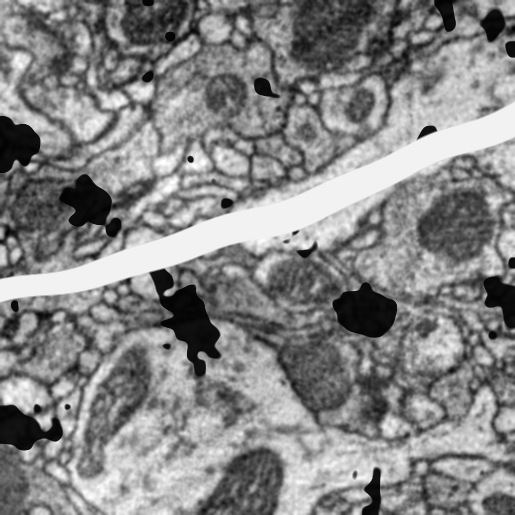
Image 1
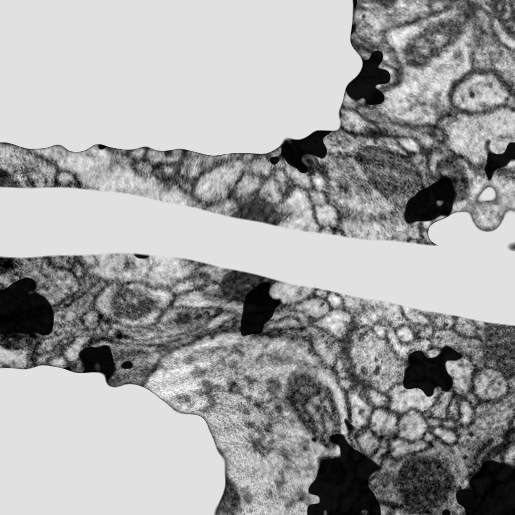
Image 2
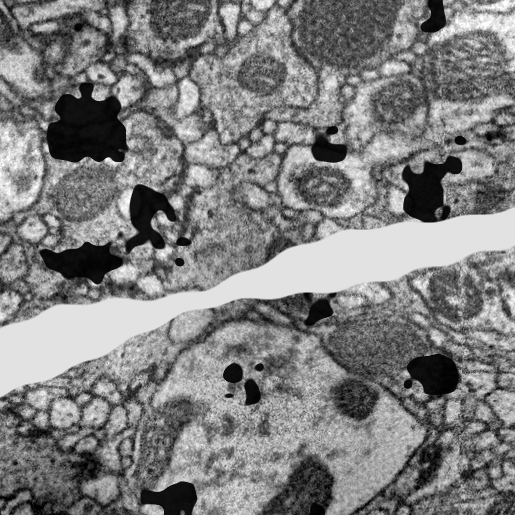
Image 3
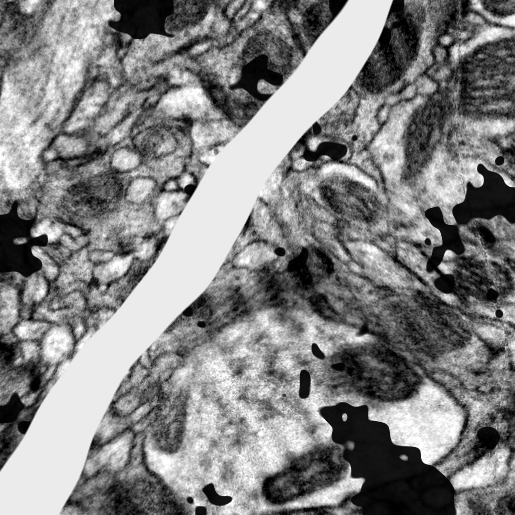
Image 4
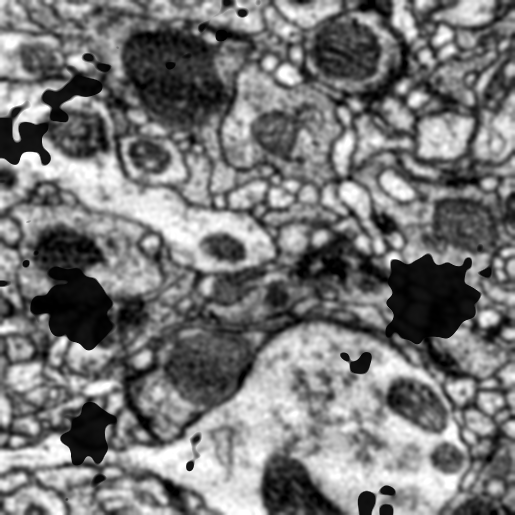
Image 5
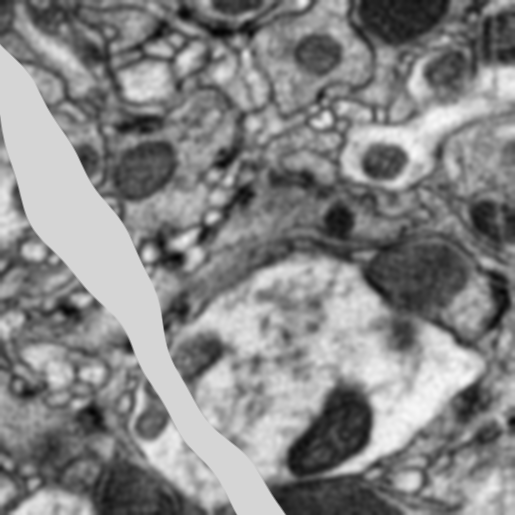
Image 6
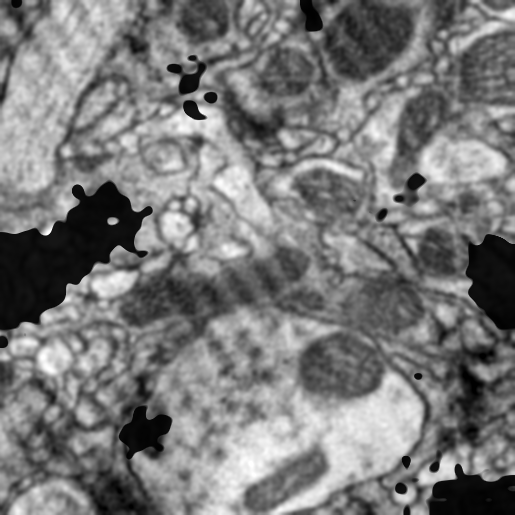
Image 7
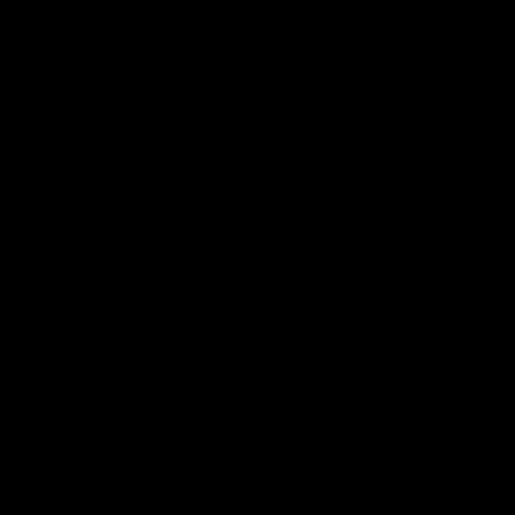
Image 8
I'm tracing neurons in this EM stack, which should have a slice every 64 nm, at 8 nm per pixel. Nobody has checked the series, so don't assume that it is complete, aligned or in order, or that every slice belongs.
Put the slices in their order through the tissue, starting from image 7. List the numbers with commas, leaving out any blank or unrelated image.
7, 4, 3, 6, 5, 2, 1

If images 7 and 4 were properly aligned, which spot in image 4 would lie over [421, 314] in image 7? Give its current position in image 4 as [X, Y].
[468, 336]

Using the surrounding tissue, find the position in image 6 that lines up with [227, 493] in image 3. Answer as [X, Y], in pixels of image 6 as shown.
[257, 427]

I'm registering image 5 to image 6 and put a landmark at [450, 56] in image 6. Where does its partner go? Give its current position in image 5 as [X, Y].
[141, 147]

